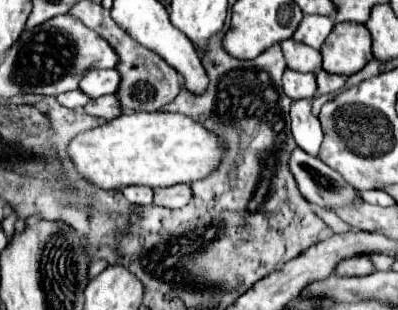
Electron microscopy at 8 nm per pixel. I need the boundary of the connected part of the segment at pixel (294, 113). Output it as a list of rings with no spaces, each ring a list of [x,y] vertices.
[[[315,97],[309,99],[299,99],[293,101],[291,105],[291,131],[297,141],[297,145],[307,151],[309,155],[317,155],[321,141],[323,141],[323,131],[319,119],[311,113]]]

